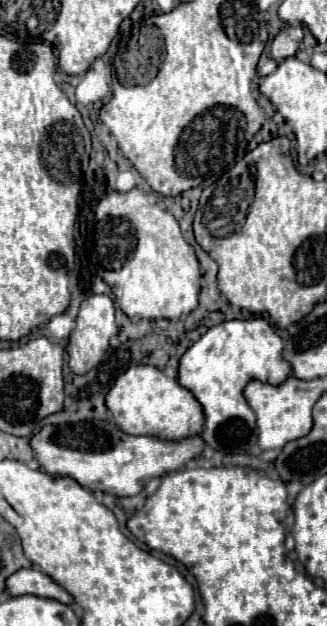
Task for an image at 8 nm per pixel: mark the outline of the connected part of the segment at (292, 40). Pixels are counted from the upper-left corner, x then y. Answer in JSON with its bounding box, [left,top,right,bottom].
[270,25,302,61]

